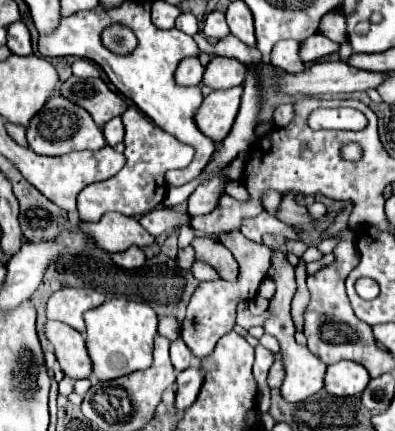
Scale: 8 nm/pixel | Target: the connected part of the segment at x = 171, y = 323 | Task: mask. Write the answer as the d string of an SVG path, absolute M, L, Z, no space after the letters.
M160 317L158 333L160 333L162 337L166 337L168 341L174 341L176 337L180 337L180 327L178 327L176 319L172 319L172 317Z

